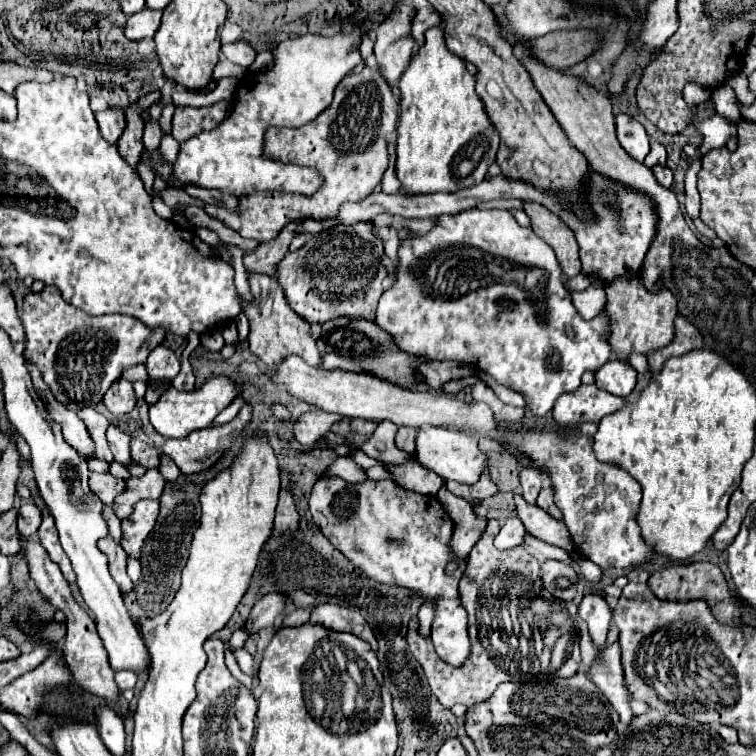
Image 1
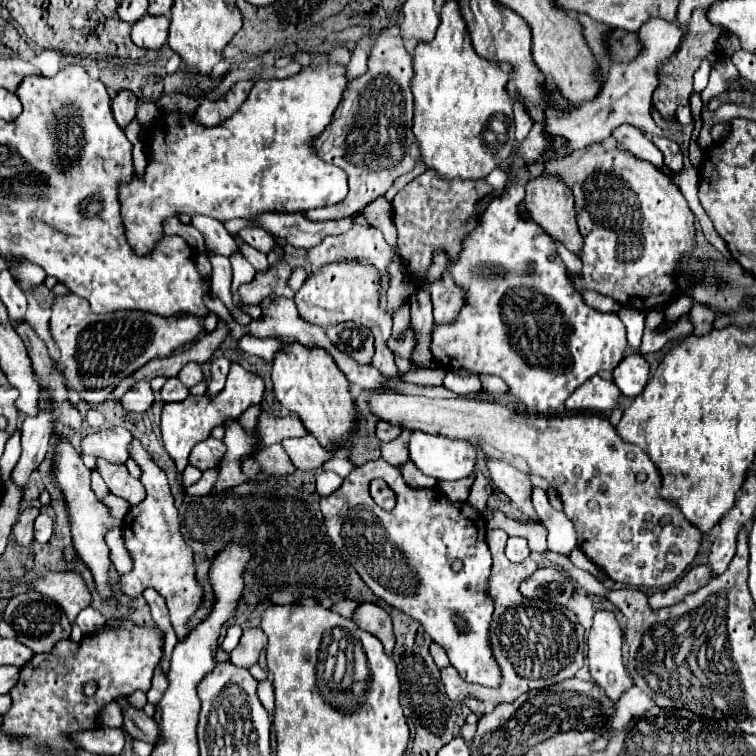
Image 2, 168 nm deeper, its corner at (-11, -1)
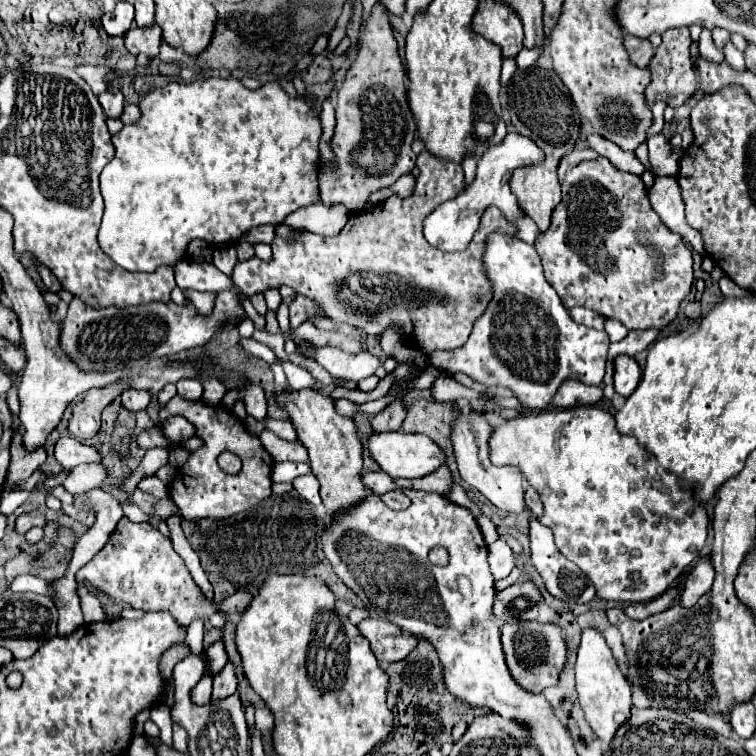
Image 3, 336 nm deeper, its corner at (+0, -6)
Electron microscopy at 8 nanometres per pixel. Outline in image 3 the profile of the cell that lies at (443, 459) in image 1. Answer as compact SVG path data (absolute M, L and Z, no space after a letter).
M384 432L370 436L370 454L380 464L380 468L398 478L422 478L436 472L442 464L446 464L444 450L432 442L426 434L408 434L408 432Z

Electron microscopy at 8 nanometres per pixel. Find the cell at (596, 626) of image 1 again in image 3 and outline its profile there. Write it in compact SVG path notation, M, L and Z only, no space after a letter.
M586 628L582 632L582 642L580 642L578 660L576 660L576 692L590 728L596 732L596 736L604 744L608 744L616 728L630 716L632 686L620 672L610 646L604 642L602 634L596 628Z

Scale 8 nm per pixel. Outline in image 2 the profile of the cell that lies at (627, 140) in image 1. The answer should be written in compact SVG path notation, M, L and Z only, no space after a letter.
M621 125L611 135L615 137L615 141L619 143L619 147L623 151L629 151L631 155L635 155L639 159L645 159L645 161L653 163L659 169L663 167L663 155L659 153L657 147L653 147L653 143L649 139L643 137L643 133L637 127Z

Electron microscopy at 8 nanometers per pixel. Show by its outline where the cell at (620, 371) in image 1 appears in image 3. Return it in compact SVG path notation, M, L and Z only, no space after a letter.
M618 356L614 360L614 388L620 396L628 398L640 384L640 378L642 378L640 366L634 358Z

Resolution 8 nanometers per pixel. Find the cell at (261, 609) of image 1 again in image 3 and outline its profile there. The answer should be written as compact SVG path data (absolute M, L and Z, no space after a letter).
M228 660L226 666L218 674L214 674L214 692L212 692L212 696L214 698L224 698L224 696L236 692L236 688L238 688L236 670L234 670L234 664Z

